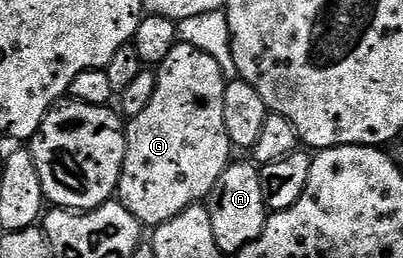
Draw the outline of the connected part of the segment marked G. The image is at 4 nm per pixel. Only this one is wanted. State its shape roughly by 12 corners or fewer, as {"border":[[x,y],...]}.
{"border":[[178,41],[125,126],[116,197],[145,228],[231,161],[226,81]]}

